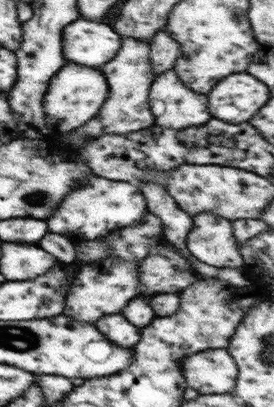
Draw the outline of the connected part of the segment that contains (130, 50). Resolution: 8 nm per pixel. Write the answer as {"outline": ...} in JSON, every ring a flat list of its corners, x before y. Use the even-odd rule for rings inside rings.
{"outline":[[124,38,122,48,116,58,102,66,102,75,106,78,110,93,99,108,98,116,85,126,73,132,97,139,102,134,129,134,149,128,155,124,155,118,149,107,150,84,152,84,152,68,150,68,150,46,138,42,134,38]]}

